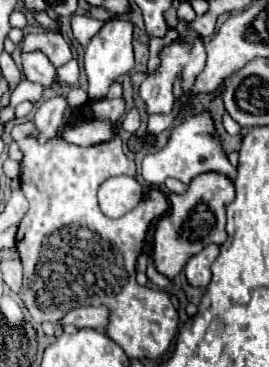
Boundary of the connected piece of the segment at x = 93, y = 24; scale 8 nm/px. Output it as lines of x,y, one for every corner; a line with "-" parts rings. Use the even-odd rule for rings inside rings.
73,16
73,18
71,18
73,34
75,34
75,38
79,40
79,44
83,44
83,46
99,32
99,28
101,28
103,24
105,24
103,20
93,20
93,18
89,18
89,16

